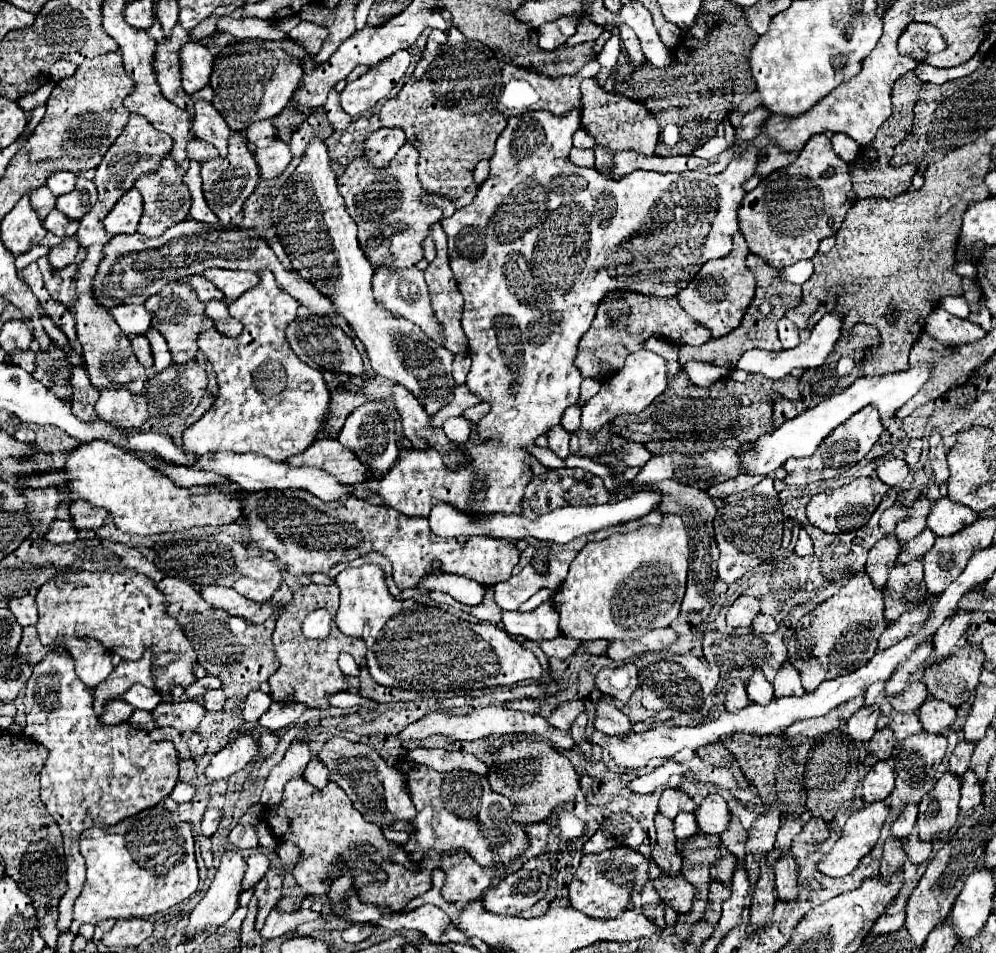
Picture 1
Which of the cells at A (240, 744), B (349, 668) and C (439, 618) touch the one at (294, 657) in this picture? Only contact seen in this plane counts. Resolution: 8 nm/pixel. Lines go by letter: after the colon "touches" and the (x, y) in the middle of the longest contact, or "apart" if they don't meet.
A: apart
B: touches (348, 654)
C: touches (343, 632)

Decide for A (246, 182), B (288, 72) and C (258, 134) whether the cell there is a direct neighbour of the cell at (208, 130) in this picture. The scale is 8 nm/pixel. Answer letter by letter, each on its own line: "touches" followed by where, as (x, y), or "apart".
A: touches (227, 146)
B: touches (222, 116)
C: apart

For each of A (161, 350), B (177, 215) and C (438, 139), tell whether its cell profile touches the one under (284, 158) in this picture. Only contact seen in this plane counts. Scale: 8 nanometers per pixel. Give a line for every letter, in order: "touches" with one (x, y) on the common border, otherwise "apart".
A: apart
B: apart
C: apart

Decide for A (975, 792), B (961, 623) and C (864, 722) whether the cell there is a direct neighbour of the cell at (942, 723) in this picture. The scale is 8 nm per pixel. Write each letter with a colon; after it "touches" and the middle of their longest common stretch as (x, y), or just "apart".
A: apart
B: apart
C: apart

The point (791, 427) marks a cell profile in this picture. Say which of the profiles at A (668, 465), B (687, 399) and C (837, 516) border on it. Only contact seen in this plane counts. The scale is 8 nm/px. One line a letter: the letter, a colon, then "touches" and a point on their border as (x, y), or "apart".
A: touches (741, 461)
B: touches (762, 434)
C: apart

